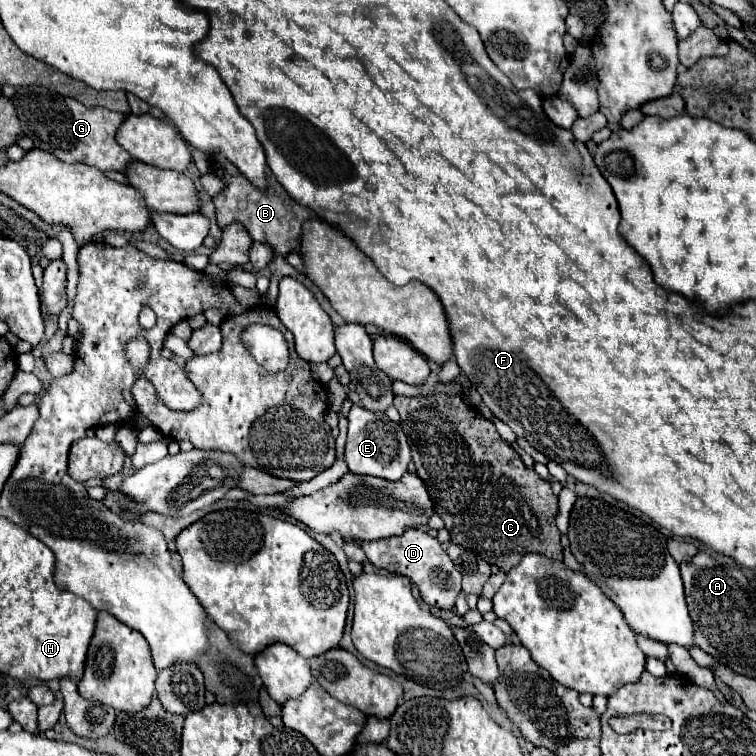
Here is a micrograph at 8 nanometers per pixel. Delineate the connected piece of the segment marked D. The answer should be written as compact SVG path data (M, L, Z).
M407 528L401 536L391 536L383 540L373 542L361 542L361 548L365 550L369 562L377 568L385 568L393 574L403 574L411 578L411 582L417 586L421 598L425 604L433 608L447 608L451 610L455 606L455 598L461 592L461 574L443 550L443 546L437 542L437 538L429 536L427 532Z

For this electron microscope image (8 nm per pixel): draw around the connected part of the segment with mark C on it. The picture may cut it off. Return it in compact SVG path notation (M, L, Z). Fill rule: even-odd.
M429 394L429 396L395 396L395 408L401 414L401 430L405 432L417 474L427 484L435 512L445 520L451 532L451 542L475 550L491 566L509 572L521 556L529 552L543 554L553 560L563 560L559 530L555 528L557 498L551 484L525 468L519 454L495 430L491 420L485 420L459 394Z

